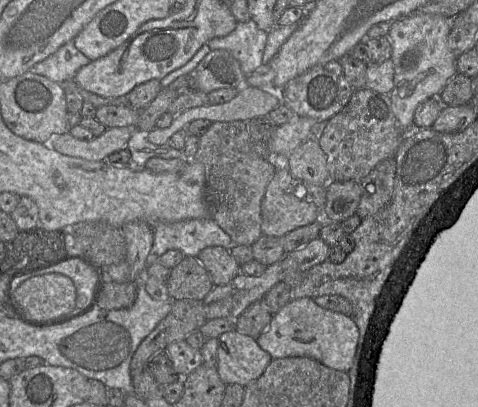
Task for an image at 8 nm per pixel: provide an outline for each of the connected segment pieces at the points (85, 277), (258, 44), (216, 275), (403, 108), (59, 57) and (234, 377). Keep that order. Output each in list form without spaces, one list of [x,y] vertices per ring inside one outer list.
[[[79,257],[67,258],[50,267],[15,277],[12,280],[12,289],[15,290],[29,278],[51,273],[63,274],[69,277],[75,285],[76,306],[69,315],[62,316],[67,321],[76,318],[78,314],[86,310],[96,301],[102,287],[102,285],[99,284],[100,270]]]
[[[249,20],[238,22],[235,30],[230,34],[213,38],[206,45],[211,50],[223,49],[231,53],[247,76],[263,64],[267,38],[268,32],[260,29],[253,20]]]
[[[221,246],[204,248],[197,255],[215,286],[223,285],[240,274],[240,266],[230,251]]]
[[[413,13],[390,23],[387,36],[392,48],[390,60],[394,67],[394,87],[389,96],[396,119],[404,131],[413,128],[417,106],[428,99],[438,98],[447,82],[457,74],[457,56],[448,47],[451,20],[441,15]]]
[[[69,41],[57,52],[35,64],[30,71],[63,84],[73,80],[78,70],[90,62],[90,59],[75,47],[73,41]]]
[[[236,329],[218,337],[219,346],[216,367],[225,384],[244,387],[258,379],[272,361],[256,339]]]

